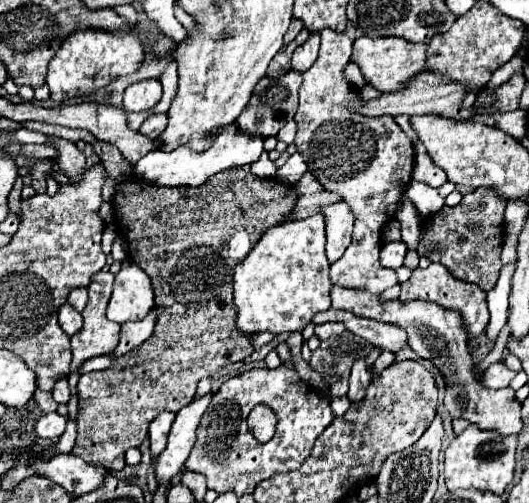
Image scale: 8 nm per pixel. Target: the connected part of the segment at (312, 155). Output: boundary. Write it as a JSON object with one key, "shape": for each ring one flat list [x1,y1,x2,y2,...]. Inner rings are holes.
{"shape":[[321,30,319,58,307,72,303,72,303,84,299,88,295,146,297,152,307,158,307,168,321,186,341,194,355,214,353,240,345,254,331,264,329,278,333,286,381,294,397,284,395,270,389,270,379,262,383,246,381,230,395,220,397,200,401,200,401,194,411,182,415,150,393,116,367,118,343,108,343,96,357,96,355,88,343,78,343,68,351,58,351,44,353,40,345,34]]}

